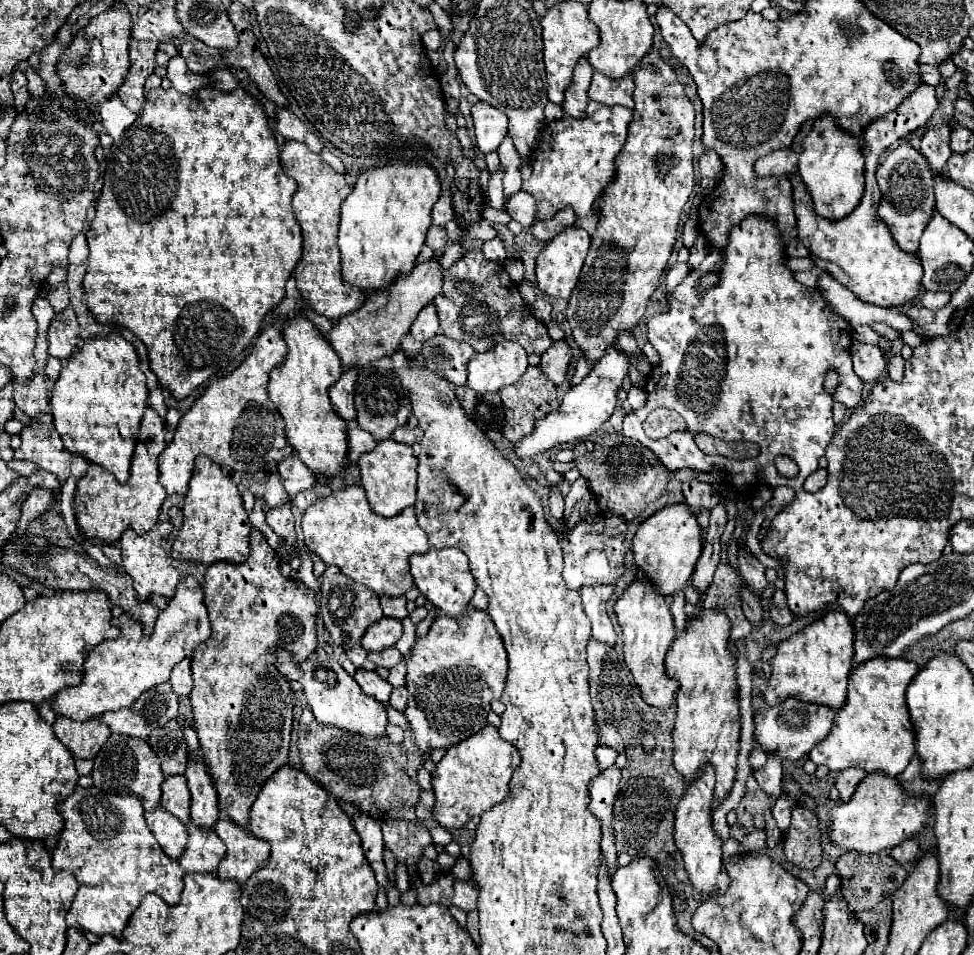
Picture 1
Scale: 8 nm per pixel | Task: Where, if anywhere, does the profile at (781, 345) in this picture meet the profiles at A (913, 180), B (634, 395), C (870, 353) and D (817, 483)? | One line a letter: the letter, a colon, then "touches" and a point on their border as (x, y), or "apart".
A: apart
B: touches (645, 399)
C: touches (852, 364)
D: touches (808, 476)

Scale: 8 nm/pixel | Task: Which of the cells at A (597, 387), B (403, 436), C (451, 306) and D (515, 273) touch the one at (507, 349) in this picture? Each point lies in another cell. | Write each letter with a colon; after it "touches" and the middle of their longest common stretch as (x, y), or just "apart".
A: apart
B: apart
C: touches (502, 342)
D: apart

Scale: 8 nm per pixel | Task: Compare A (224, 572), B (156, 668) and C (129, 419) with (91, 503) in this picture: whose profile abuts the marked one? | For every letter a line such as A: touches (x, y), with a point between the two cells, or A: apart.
A: apart
B: apart
C: touches (131, 457)

